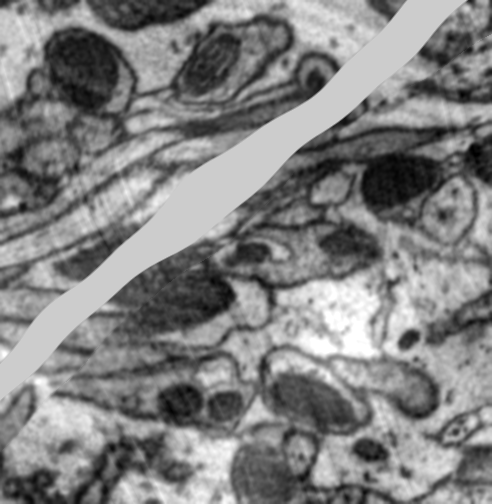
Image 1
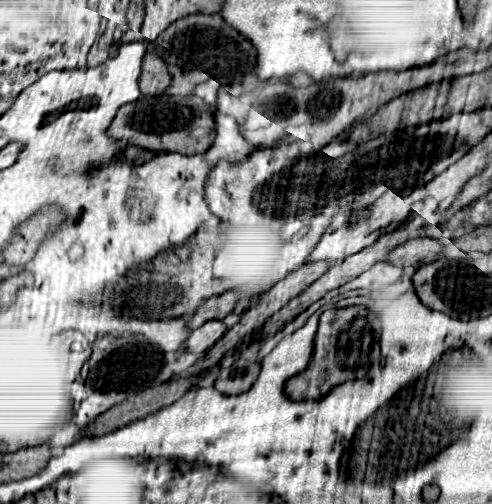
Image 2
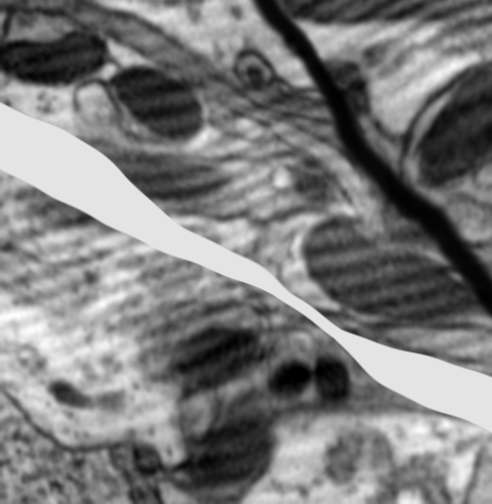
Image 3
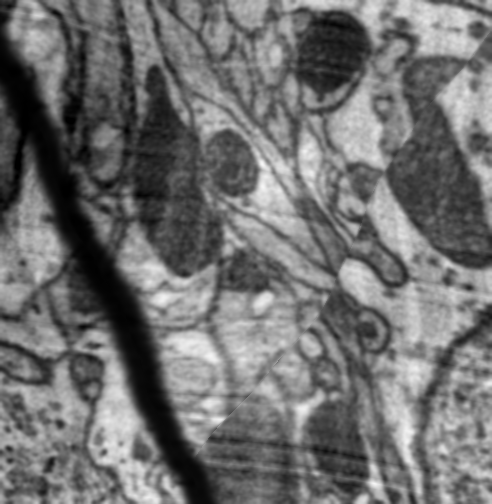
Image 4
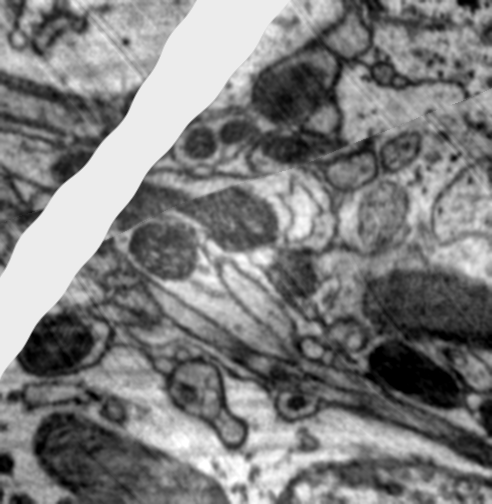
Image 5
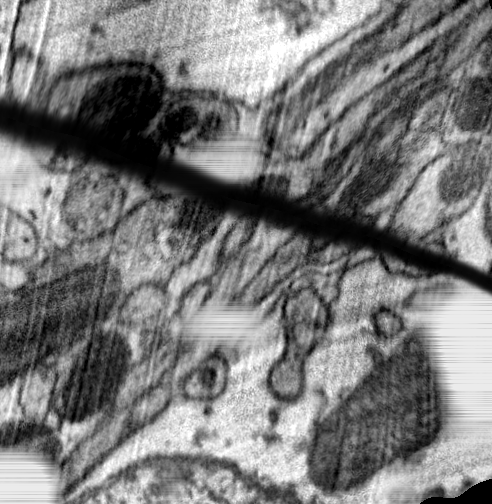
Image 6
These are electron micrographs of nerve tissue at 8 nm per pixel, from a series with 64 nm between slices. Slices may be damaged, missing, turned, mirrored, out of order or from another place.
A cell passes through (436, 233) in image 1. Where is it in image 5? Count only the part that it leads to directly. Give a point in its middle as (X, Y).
(476, 374)

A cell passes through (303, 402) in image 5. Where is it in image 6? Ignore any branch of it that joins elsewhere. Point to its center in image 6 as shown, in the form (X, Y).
(209, 379)

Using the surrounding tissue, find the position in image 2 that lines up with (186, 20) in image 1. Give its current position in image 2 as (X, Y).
(394, 380)

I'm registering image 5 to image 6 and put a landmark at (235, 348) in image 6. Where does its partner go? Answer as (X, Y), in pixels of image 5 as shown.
(267, 393)

